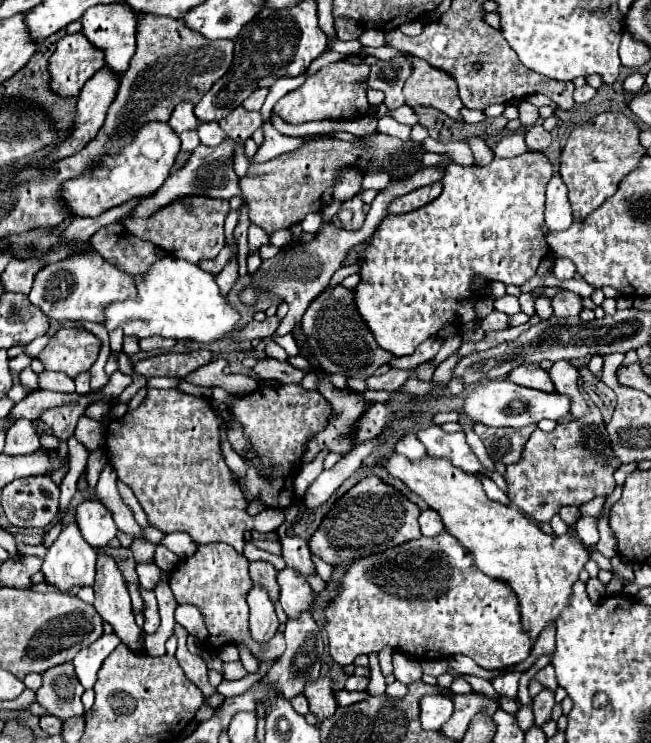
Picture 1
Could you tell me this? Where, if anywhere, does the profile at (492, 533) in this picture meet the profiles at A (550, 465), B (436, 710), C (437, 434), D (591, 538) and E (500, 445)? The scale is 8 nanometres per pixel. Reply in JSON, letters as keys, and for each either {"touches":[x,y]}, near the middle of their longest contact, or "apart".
{"A":{"touches":[525,513]},"B":"apart","C":{"touches":[452,463]},"D":{"touches":[582,543]},"E":"apart"}

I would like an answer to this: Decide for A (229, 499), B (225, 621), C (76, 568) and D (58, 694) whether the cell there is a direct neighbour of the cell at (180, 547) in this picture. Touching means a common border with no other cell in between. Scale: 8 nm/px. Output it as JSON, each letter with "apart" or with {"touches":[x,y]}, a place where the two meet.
{"A":{"touches":[186,533]},"B":{"touches":[192,554]},"C":"apart","D":"apart"}

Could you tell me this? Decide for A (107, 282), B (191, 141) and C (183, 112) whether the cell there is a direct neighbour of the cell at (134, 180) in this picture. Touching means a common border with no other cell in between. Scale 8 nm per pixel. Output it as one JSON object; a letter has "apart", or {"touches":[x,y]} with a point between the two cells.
{"A":"apart","B":{"touches":[179,142]},"C":{"touches":[172,128]}}

